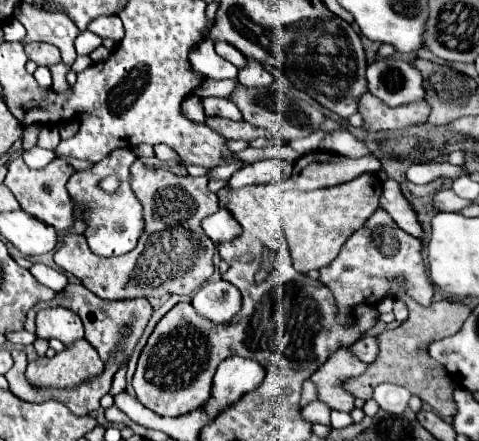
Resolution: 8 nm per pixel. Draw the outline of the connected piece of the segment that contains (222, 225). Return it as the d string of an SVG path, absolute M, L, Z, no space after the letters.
M222 206L218 212L214 212L202 220L202 228L216 244L234 240L234 236L238 236L238 232L242 230L242 226L234 220L234 216L230 216L230 212L226 212L226 208L222 208Z

